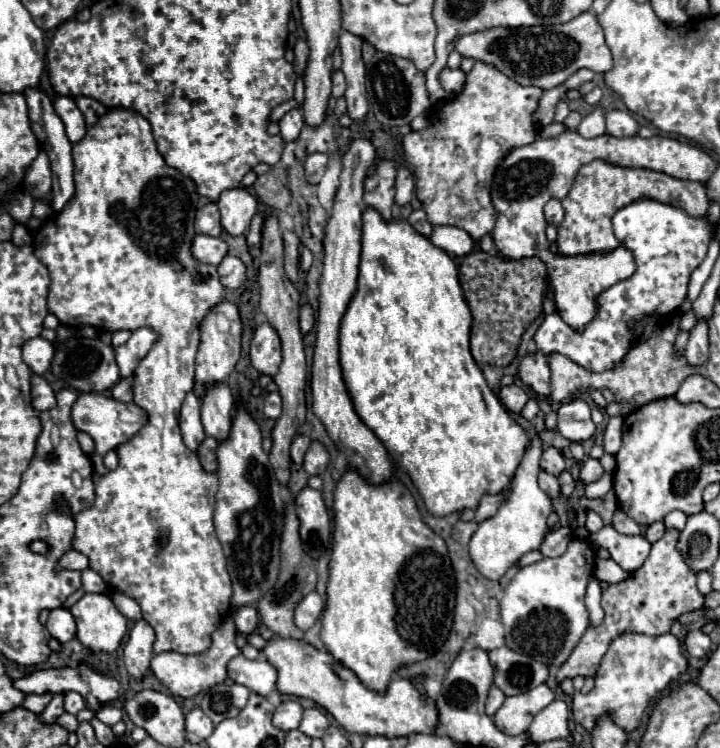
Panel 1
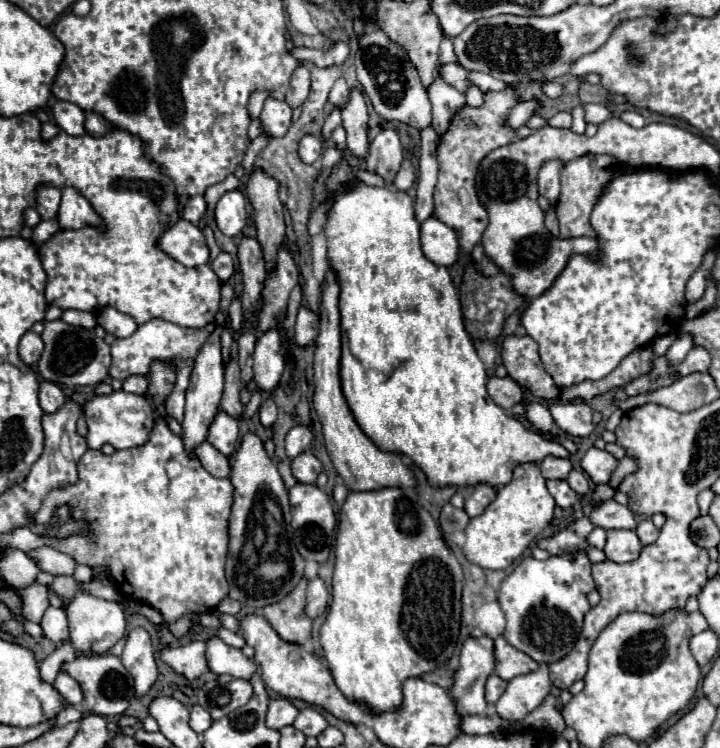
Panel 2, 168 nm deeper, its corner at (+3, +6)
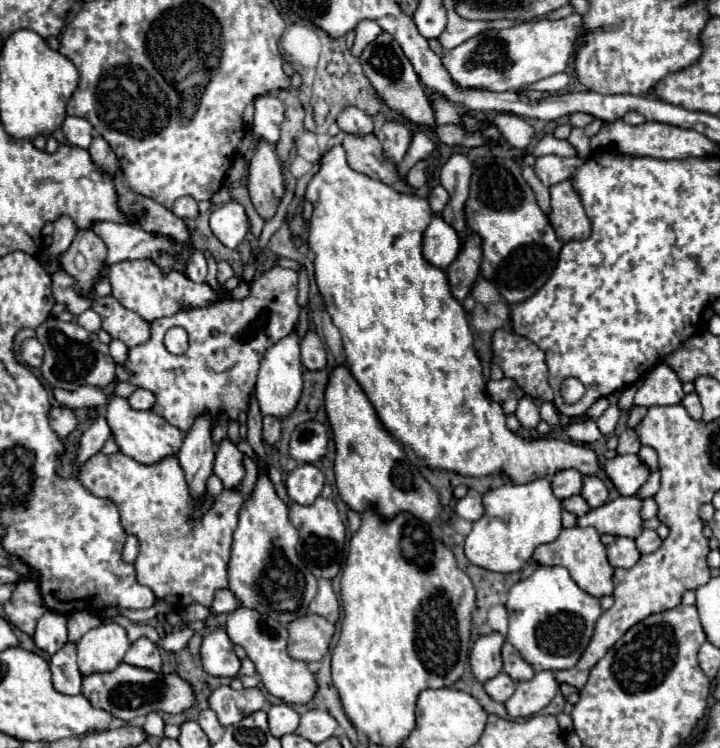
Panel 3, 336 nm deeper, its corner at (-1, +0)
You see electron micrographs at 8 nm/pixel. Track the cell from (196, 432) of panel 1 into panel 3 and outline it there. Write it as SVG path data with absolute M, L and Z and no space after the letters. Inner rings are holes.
M274 266L252 282L246 300L236 302L228 298L210 308L182 310L170 318L154 320L150 340L130 348L126 362L116 364L116 378L156 392L156 414L182 432L204 410L216 416L220 408L226 408L228 416L236 418L240 410L248 408L248 394L256 384L260 358L272 344L288 336L298 322L296 284L298 274L294 270ZM172 326L184 328L190 338L190 348L180 356L170 354L162 342L166 330Z

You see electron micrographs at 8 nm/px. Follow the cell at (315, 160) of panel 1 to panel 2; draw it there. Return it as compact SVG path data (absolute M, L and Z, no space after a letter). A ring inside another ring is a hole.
M304 136L302 140L300 140L300 146L298 146L298 154L300 154L300 158L302 158L302 162L306 162L306 164L312 164L318 156L320 156L320 152L322 152L322 142L320 142L320 138L316 138L316 136Z

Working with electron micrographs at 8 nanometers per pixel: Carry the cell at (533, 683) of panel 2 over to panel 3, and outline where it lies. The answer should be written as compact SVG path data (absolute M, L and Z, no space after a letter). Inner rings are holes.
M536 672L528 682L518 682L516 692L506 700L506 712L510 718L530 718L552 702L558 692L558 682L552 672Z

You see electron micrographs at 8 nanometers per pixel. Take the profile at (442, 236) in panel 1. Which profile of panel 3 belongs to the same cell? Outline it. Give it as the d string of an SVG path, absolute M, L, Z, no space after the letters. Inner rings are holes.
M438 214L432 216L432 222L424 232L424 244L422 244L424 258L432 266L446 270L458 256L460 246L462 244L460 244L460 236L456 234L456 230L450 224L446 224L442 216Z

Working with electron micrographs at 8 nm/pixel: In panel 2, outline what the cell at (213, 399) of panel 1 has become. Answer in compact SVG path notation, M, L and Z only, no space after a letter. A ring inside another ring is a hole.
M220 410L208 430L208 442L224 456L232 456L232 452L240 442L240 430L238 430L236 418Z

